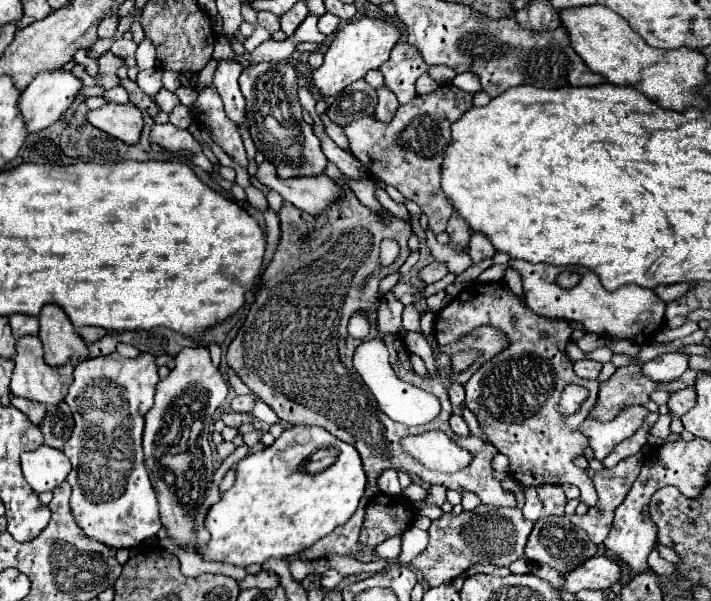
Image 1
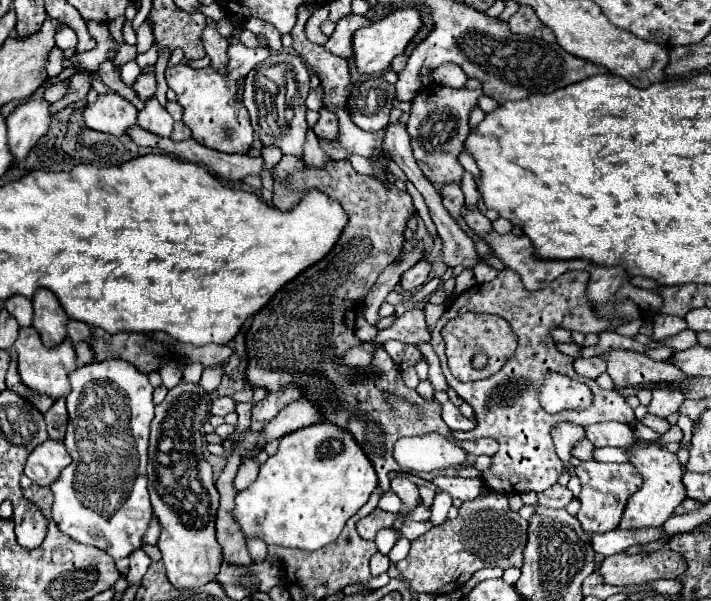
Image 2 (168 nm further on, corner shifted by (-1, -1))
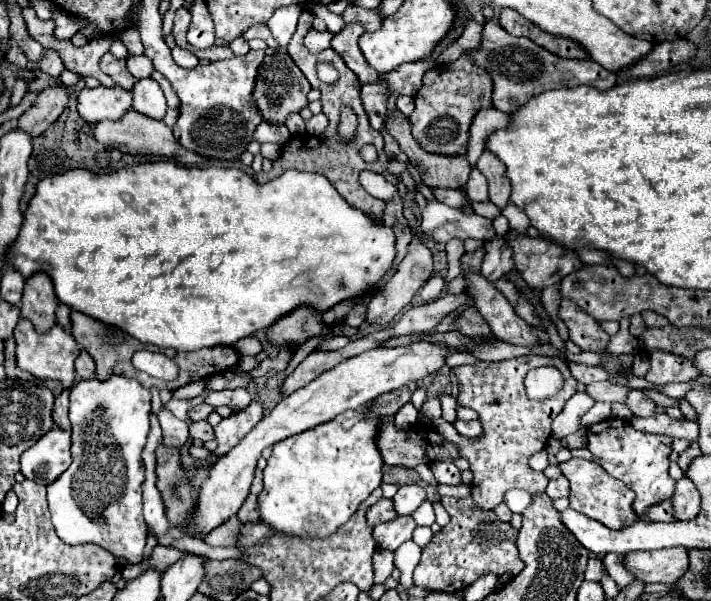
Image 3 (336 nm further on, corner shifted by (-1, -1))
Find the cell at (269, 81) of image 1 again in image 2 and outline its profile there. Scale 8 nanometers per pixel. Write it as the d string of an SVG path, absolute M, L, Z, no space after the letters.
M280 51L270 55L264 63L258 63L246 75L246 87L242 103L250 113L250 123L254 133L260 137L262 145L274 145L284 155L302 157L308 123L306 123L306 105L304 99L310 91L310 73L304 59L294 53Z

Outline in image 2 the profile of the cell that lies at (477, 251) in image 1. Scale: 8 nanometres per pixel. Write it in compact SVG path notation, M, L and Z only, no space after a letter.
M466 207L462 209L462 217L464 217L464 221L468 223L468 227L474 231L474 233L478 233L480 237L486 237L486 235L490 235L492 231L494 231L494 227L492 227L492 221L486 217L486 215L482 215L480 211L466 211Z

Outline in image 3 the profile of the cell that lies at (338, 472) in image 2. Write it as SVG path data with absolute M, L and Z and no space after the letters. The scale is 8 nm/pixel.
M356 409L276 443L264 469L264 491L258 495L260 519L288 535L332 535L382 483L384 461L376 447L378 431L380 417Z

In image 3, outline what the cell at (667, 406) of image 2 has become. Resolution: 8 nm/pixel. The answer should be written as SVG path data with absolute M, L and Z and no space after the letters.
M640 389L630 391L630 393L626 395L626 407L628 407L628 409L632 411L632 415L636 415L636 417L650 417L650 415L654 415L654 409L656 409L656 405L654 405L652 401L648 401Z

